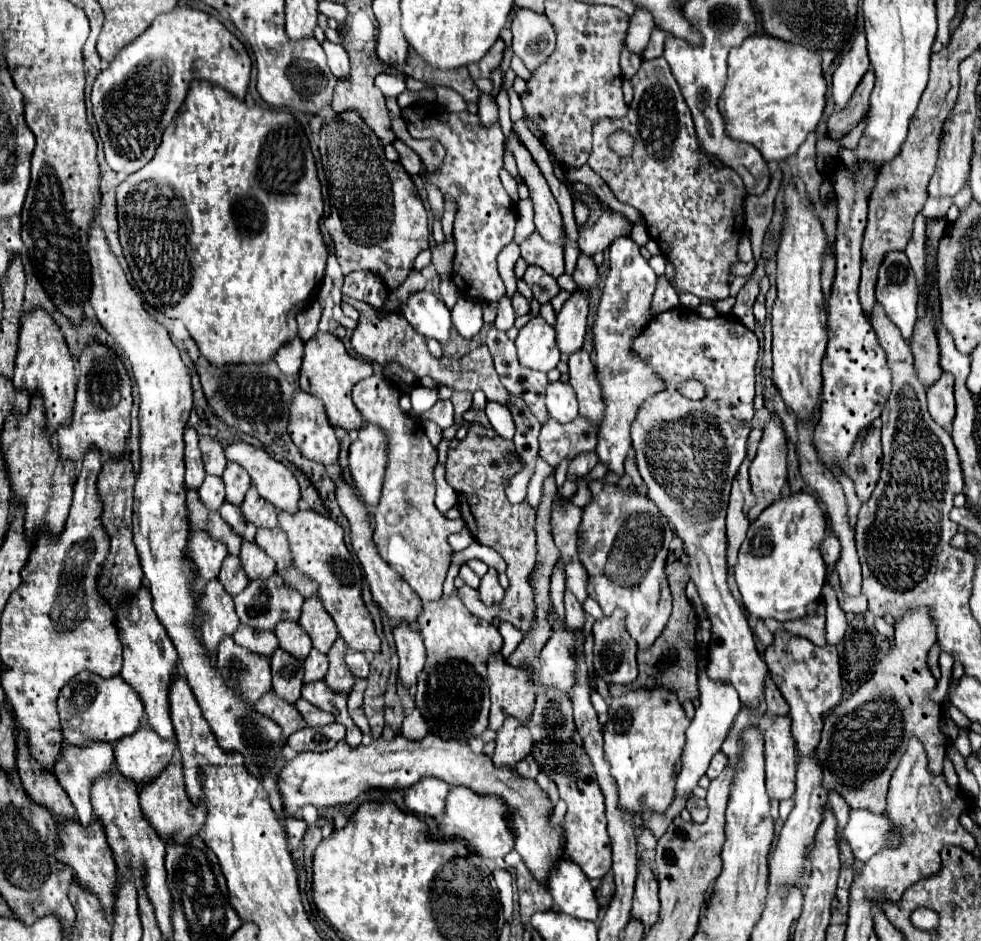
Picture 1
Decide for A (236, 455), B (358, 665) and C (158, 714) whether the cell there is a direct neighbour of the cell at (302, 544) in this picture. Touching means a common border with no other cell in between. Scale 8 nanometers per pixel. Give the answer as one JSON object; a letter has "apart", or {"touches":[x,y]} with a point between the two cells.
{"A":{"touches":[288,511]},"B":{"touches":[357,651]},"C":"apart"}

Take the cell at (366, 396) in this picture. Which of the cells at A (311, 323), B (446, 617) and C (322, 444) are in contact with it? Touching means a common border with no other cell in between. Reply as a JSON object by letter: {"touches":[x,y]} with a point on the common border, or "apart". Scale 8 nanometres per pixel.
{"A":"apart","B":{"touches":[431,601]},"C":"apart"}

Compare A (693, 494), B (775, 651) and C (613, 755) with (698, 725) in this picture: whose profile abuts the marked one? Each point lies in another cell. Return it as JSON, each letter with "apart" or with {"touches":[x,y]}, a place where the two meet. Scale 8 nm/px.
{"A":{"touches":[727,684]},"B":"apart","C":{"touches":[679,759]}}

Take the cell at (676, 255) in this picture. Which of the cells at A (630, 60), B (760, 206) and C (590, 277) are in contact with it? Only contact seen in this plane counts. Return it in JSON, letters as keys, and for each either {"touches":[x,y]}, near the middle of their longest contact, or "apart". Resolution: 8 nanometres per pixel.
{"A":{"touches":[638,69]},"B":{"touches":[743,210]},"C":"apart"}

